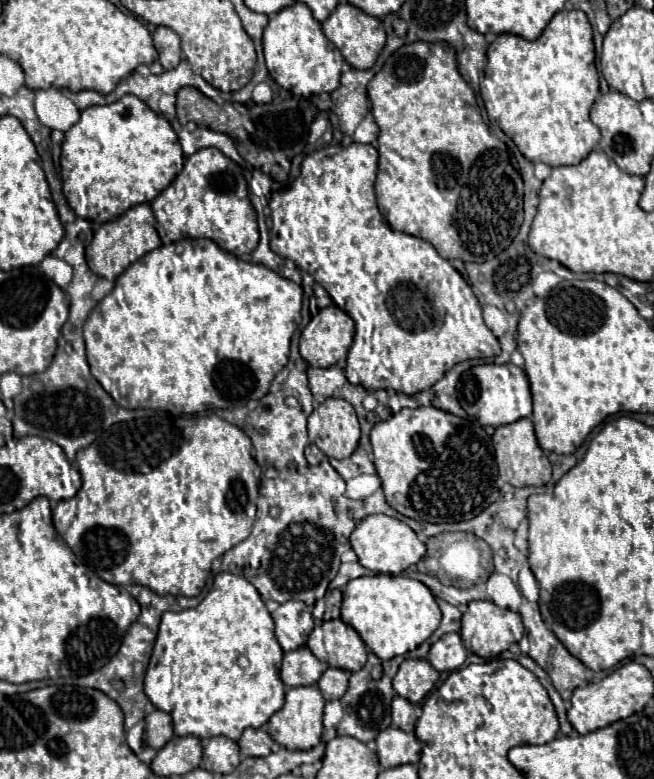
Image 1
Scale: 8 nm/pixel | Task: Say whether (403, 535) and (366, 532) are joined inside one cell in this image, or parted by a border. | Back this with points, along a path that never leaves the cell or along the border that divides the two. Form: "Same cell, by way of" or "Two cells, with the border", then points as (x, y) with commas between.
Same cell, by way of (393, 527), (370, 524)

